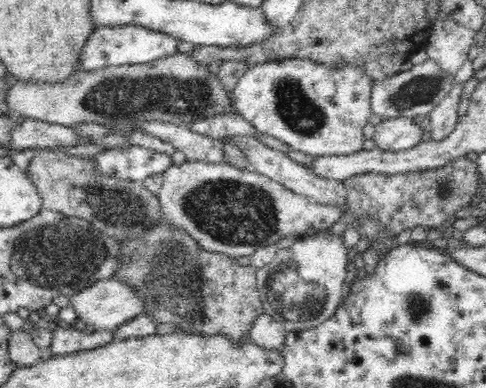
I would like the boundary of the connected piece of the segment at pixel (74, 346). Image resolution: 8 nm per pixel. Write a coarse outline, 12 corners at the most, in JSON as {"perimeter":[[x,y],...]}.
{"perimeter":[[58,324],[52,353],[68,355],[115,338],[115,330],[92,334]]}

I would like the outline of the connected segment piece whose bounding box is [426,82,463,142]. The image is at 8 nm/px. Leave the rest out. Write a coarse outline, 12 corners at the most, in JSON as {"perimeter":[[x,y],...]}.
{"perimeter":[[463,84],[428,116],[431,140],[448,138],[460,120],[457,111]]}

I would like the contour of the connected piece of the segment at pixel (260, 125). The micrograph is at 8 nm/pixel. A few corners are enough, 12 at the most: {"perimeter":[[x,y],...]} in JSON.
{"perimeter":[[307,59],[251,68],[234,105],[308,156],[364,150],[365,67]]}

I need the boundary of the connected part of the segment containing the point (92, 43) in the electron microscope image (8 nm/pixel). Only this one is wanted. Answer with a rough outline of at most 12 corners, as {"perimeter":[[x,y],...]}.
{"perimeter":[[137,24],[94,30],[83,70],[146,64],[182,41]]}

